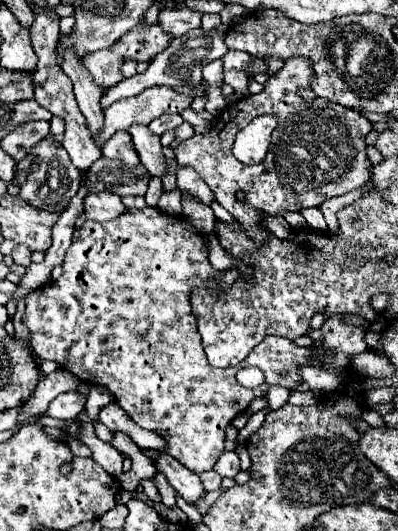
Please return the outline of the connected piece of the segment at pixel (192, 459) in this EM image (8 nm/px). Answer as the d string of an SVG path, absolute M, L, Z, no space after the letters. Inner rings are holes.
M146 207L126 209L120 217L108 223L84 221L84 225L72 235L72 245L66 251L62 267L64 273L50 287L42 287L26 297L22 323L30 331L32 351L40 359L56 361L84 383L108 387L116 403L130 419L134 419L134 423L142 429L166 431L166 453L194 473L214 467L218 455L224 451L226 427L236 415L248 409L252 399L264 397L270 385L292 389L302 381L298 367L308 365L308 349L296 347L290 339L276 335L264 337L236 367L218 369L206 361L200 333L196 329L196 317L190 309L190 291L194 287L210 285L227 289L240 273L238 269L212 269L204 235L188 225L182 215L168 215L160 209ZM242 367L258 367L264 373L264 383L254 389L238 385L236 373Z

